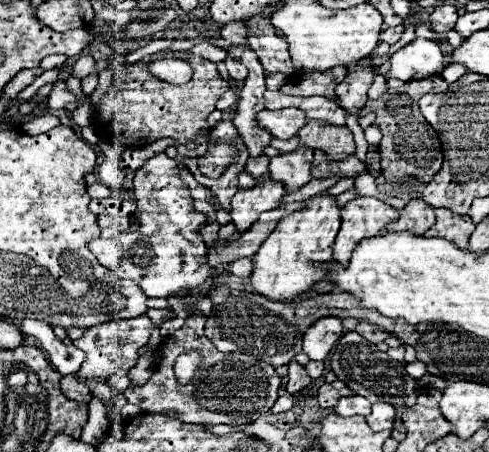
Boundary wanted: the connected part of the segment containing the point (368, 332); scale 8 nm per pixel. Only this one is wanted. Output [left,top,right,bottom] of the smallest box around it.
[357,322,389,344]

